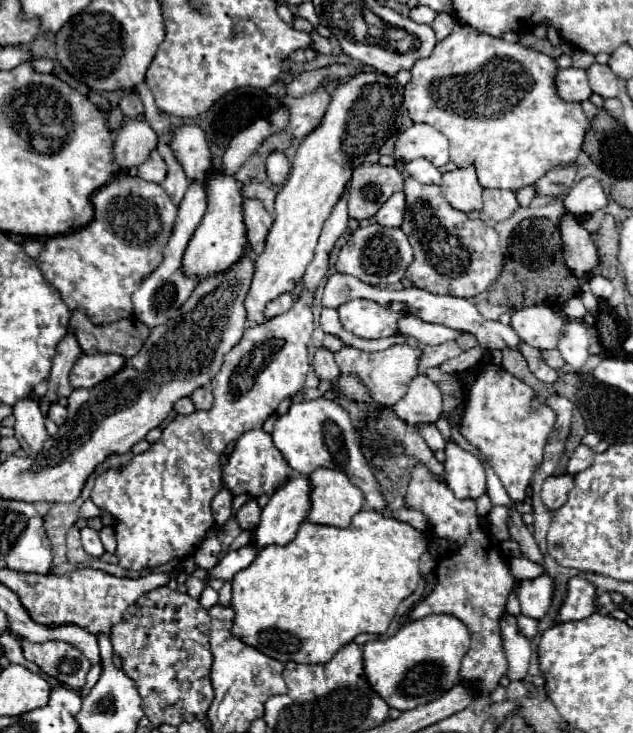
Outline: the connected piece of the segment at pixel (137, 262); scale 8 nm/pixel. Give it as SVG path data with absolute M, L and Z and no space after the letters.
M119 174L93 194L93 208L95 218L81 230L47 238L37 262L71 310L83 310L95 324L109 324L131 316L131 294L161 264L177 206L159 184Z

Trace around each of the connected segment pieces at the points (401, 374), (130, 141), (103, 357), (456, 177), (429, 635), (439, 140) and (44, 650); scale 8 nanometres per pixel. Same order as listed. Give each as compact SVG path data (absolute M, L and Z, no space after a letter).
M407 342L395 344L395 346L381 350L381 352L363 352L353 346L343 346L339 352L335 352L335 360L337 360L341 372L343 374L357 374L361 378L361 382L367 386L373 400L385 408L391 408L393 404L397 404L405 396L409 382L417 376L417 366L419 366L421 356L423 356L423 350L417 346L411 346Z
M129 120L115 138L113 154L119 168L129 170L141 166L157 148L157 134L145 120Z
M81 354L71 370L73 388L93 388L123 370L127 358L119 354Z
M473 166L457 168L453 172L443 174L441 190L443 190L447 202L461 212L471 212L471 210L483 208L483 200L481 200L483 188L477 182Z
M431 614L421 620L407 622L401 630L387 638L367 642L363 646L365 674L373 690L397 710L411 710L439 698L459 682L461 660L471 646L467 626L451 614Z
M413 124L405 132L399 134L395 144L397 158L409 162L413 158L427 158L435 166L443 166L449 162L449 142L447 138L427 124Z
M21 640L21 648L25 660L33 662L43 674L55 678L59 684L75 690L85 686L91 662L75 646L61 640L49 640L45 644Z

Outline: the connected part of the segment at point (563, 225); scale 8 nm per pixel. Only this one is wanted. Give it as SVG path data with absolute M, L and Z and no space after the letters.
M571 212L561 214L559 218L559 230L563 238L563 256L567 266L577 278L585 278L589 272L597 268L597 248L593 244L591 234L581 226L577 216L571 216Z

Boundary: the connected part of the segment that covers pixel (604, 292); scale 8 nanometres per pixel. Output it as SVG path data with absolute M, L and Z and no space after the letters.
M595 274L595 276L589 280L589 286L591 286L593 296L599 298L599 300L607 300L607 298L613 294L613 284L611 284L607 278L599 276L599 274Z

